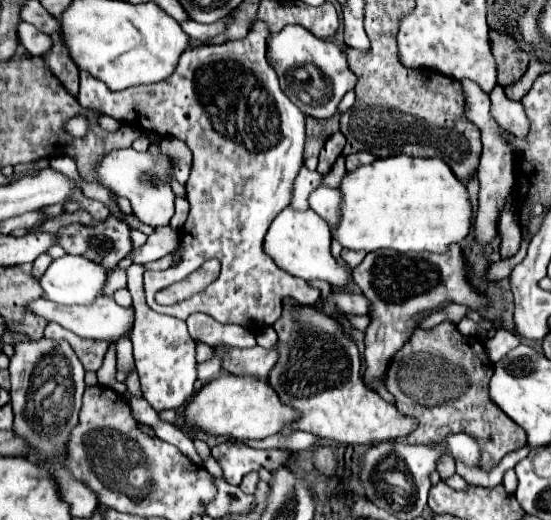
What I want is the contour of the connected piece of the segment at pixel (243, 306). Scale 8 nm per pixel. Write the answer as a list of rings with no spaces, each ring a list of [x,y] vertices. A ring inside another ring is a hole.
[[[255,22],[243,40],[199,46],[185,50],[179,58],[175,72],[155,84],[133,86],[121,92],[111,92],[101,80],[91,78],[88,72],[80,72],[77,100],[85,108],[95,108],[115,120],[127,122],[131,126],[141,126],[145,132],[175,136],[183,140],[193,152],[191,166],[191,186],[187,186],[187,200],[191,204],[189,218],[181,230],[181,260],[167,270],[147,270],[143,276],[143,288],[147,306],[159,314],[169,314],[187,320],[193,312],[203,312],[221,324],[241,324],[245,328],[265,328],[271,326],[281,312],[283,298],[295,298],[299,304],[315,304],[321,292],[309,282],[295,278],[281,270],[265,252],[263,236],[273,222],[273,218],[289,206],[293,198],[293,182],[303,166],[303,144],[305,144],[305,114],[281,92],[279,80],[265,58],[265,40],[269,38],[269,28],[265,22]],[[209,258],[221,262],[221,274],[215,282],[207,286],[203,298],[189,298],[173,306],[161,306],[155,302],[155,292],[189,276]]]

